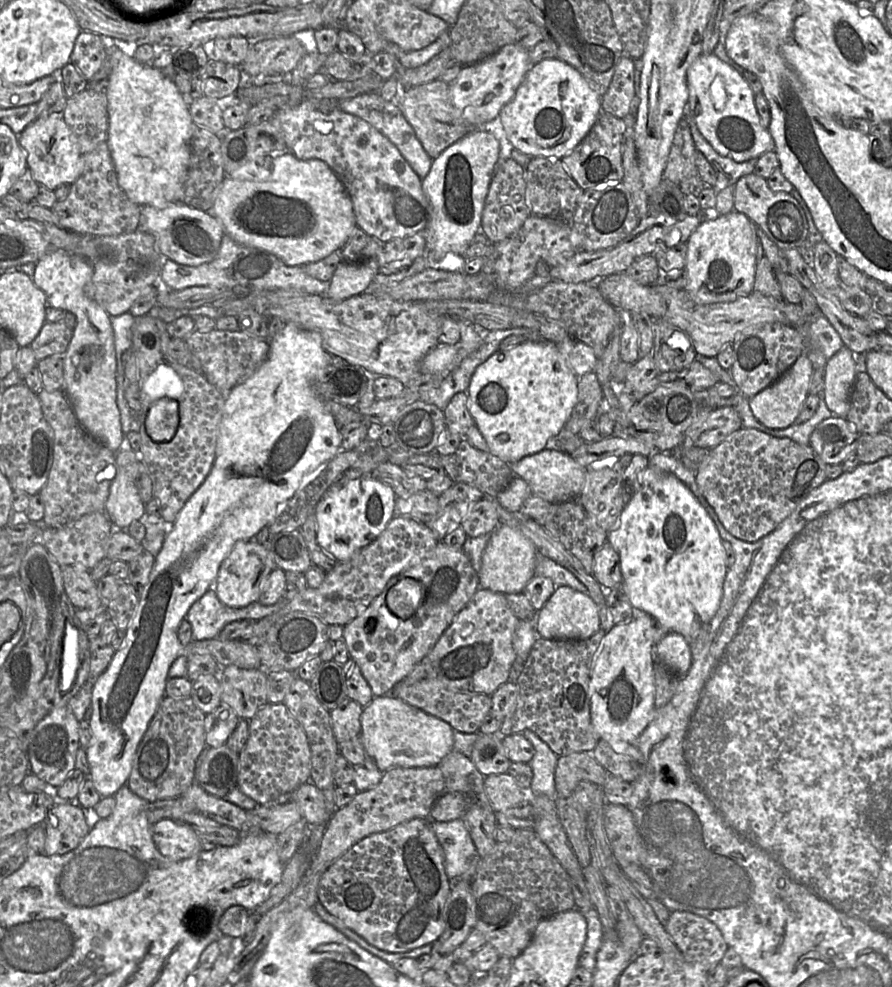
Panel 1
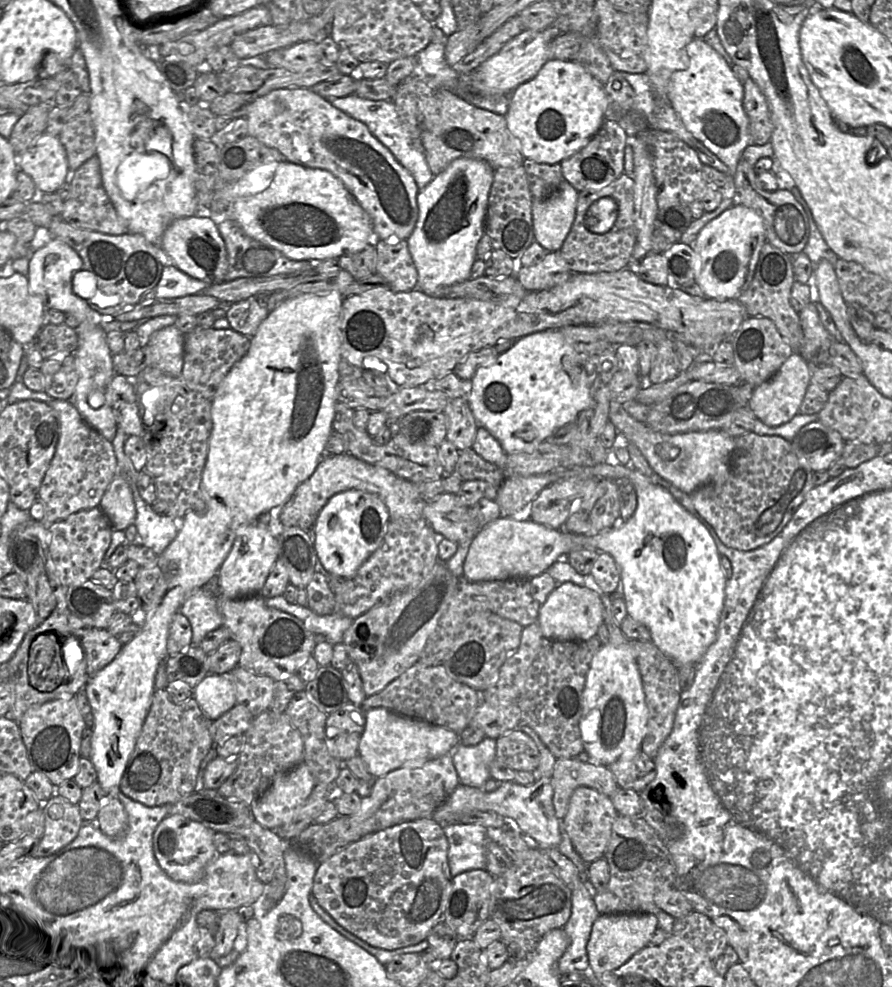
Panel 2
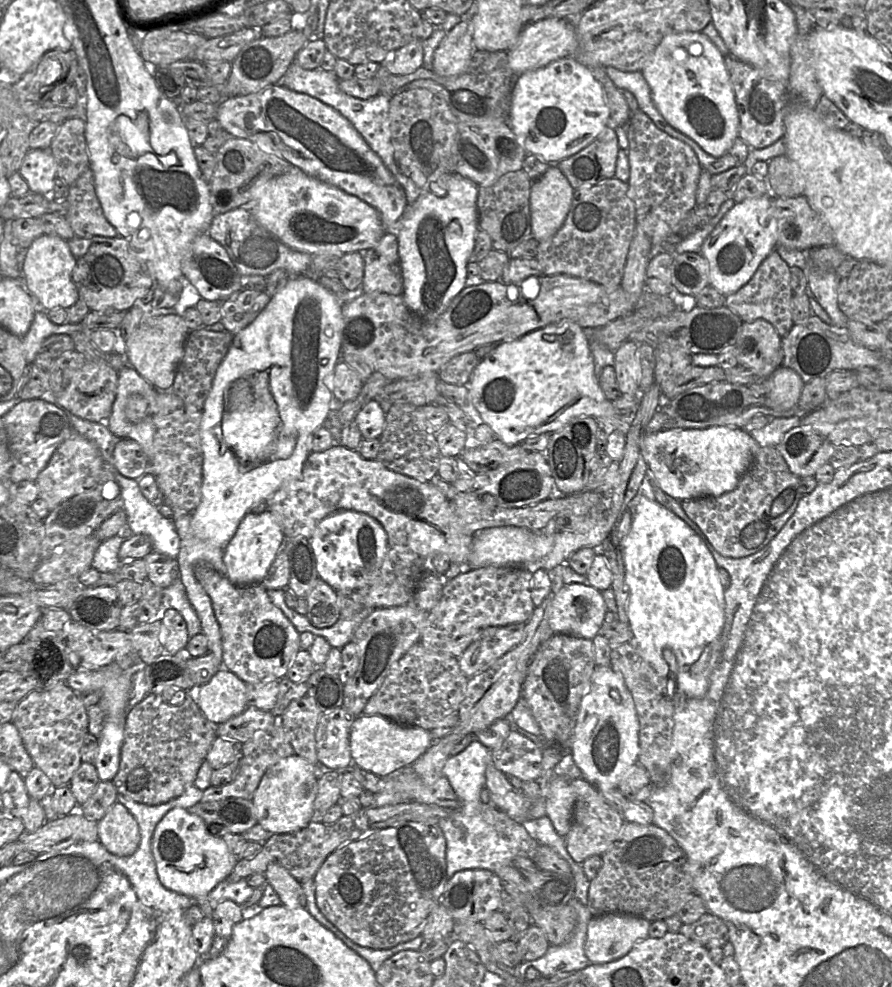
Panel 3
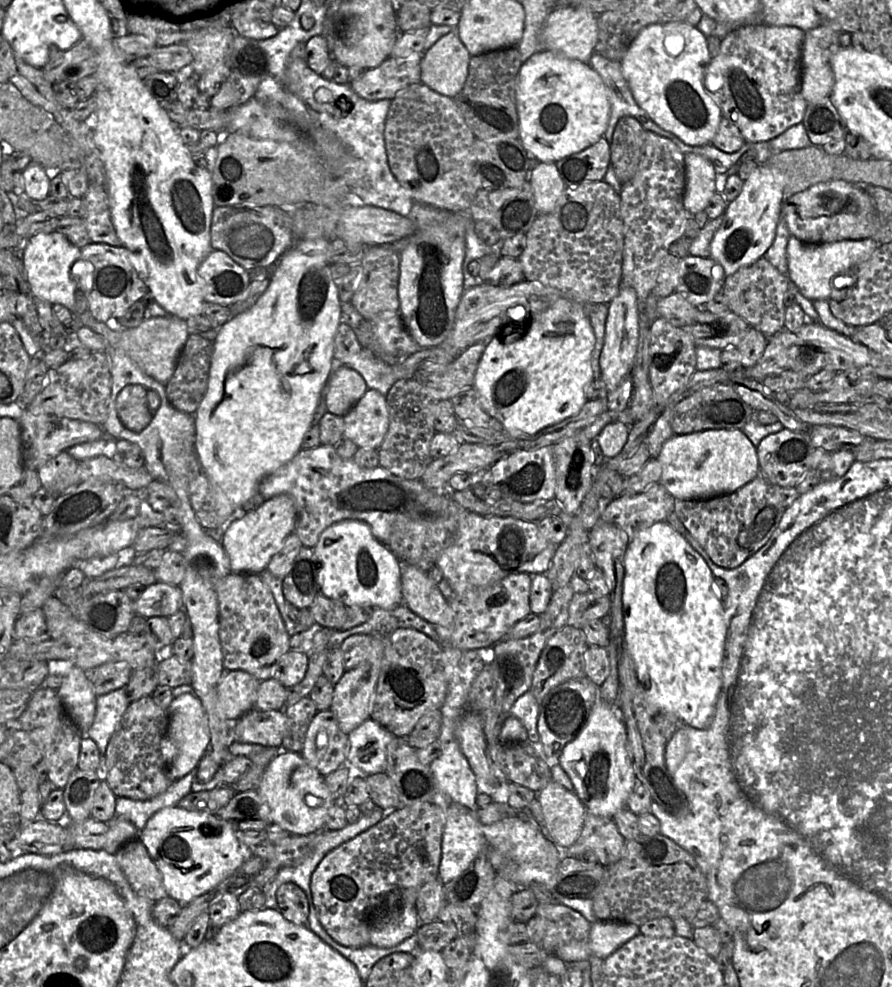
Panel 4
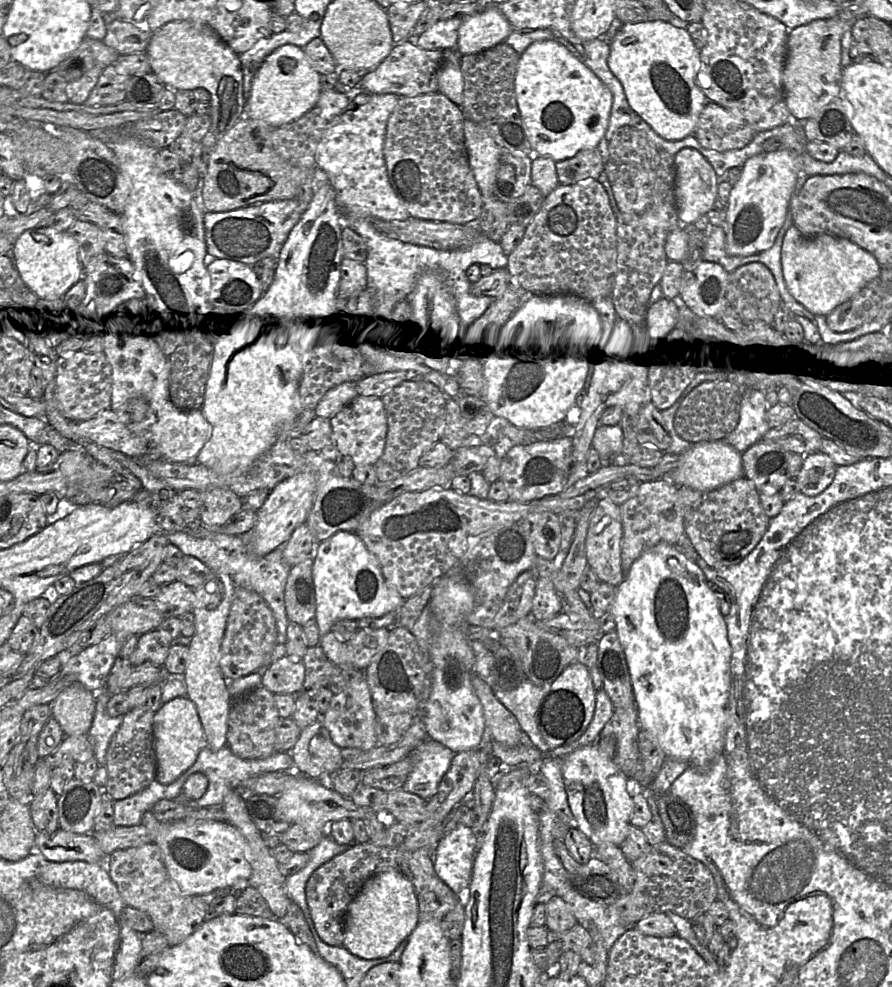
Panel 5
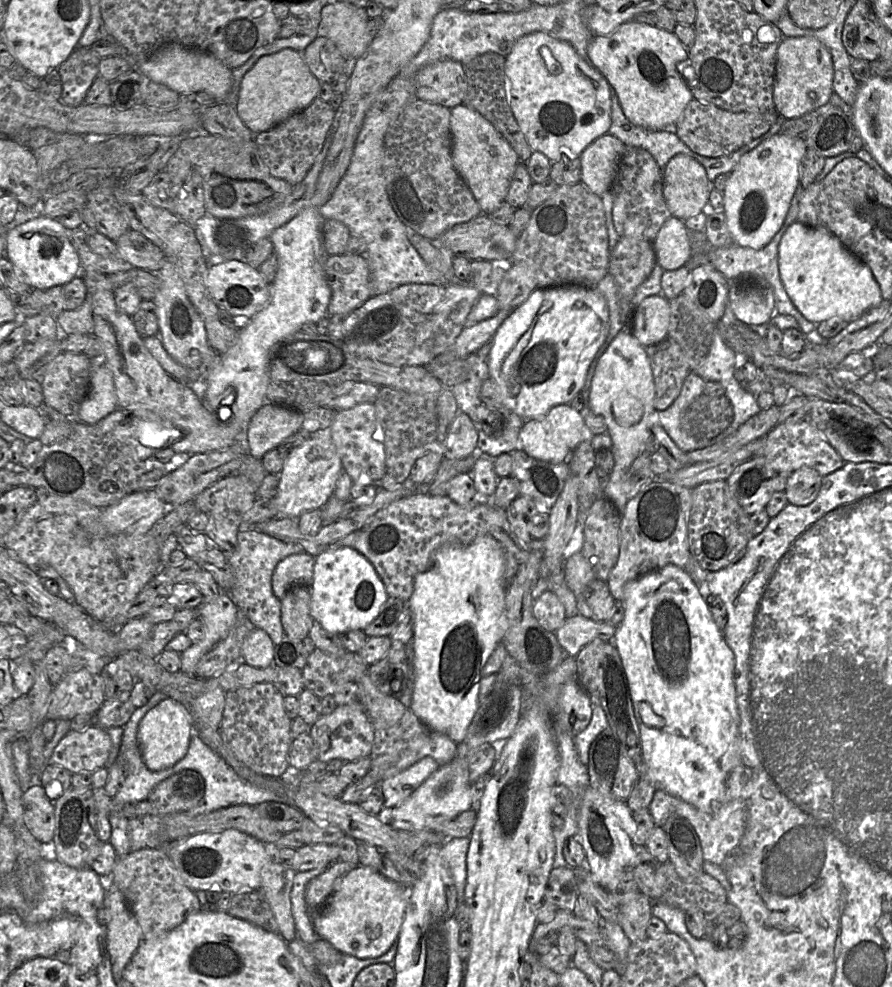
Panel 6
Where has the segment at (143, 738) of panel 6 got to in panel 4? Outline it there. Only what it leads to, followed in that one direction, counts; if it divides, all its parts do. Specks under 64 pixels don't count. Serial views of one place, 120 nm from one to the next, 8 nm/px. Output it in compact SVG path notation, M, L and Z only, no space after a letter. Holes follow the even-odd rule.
M185 693L174 698L167 710L169 725L161 742L161 753L168 764L169 777L175 782L197 769L200 760L210 749L211 736L207 714L194 693Z

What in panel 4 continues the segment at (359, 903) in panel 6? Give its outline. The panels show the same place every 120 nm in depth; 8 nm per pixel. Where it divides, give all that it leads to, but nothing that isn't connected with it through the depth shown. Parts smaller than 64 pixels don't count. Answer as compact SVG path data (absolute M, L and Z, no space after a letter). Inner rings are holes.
M400 905L389 914L379 914L370 928L369 945L389 948L414 935L420 927L415 905Z

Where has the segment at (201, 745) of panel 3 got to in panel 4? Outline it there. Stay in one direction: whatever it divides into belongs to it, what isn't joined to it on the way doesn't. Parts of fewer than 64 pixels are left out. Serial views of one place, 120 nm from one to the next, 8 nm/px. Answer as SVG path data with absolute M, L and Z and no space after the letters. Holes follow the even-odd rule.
M145 696L128 706L105 752L107 783L116 797L149 800L165 792L173 783L168 764L161 753L161 742L168 725L168 710L159 707L151 696Z

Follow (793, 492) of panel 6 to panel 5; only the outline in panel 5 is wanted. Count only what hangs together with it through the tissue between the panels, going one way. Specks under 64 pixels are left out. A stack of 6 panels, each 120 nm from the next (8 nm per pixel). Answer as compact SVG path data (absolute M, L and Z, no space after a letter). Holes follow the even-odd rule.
M817 452L806 455L795 479L799 492L809 497L819 495L832 483L836 468L827 454Z

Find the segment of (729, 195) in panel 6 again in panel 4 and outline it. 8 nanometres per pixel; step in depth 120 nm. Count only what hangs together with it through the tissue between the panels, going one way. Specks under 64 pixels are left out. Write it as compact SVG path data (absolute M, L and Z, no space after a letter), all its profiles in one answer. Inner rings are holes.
M759 165L744 181L740 194L727 204L723 222L710 247L710 258L723 267L726 276L762 258L772 245L782 207L783 187L784 177L779 170Z

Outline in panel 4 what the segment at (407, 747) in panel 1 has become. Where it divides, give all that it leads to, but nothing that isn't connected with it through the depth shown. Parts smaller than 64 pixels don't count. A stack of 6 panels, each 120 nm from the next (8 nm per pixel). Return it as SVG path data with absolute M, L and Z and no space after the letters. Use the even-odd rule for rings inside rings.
M367 719L349 734L349 768L361 775L385 773L388 745L394 736L373 719Z

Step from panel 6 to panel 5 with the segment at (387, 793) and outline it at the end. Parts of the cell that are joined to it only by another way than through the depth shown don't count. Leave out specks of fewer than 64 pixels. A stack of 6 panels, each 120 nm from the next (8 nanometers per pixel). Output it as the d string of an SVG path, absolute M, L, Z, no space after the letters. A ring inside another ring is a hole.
M436 740L424 741L407 756L412 762L412 770L402 789L424 800L431 798L437 793L455 754Z

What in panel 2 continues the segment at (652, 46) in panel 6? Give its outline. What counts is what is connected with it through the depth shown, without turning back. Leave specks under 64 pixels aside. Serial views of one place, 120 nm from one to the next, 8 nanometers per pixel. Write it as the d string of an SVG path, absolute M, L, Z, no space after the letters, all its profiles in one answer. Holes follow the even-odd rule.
M692 39L685 46L685 50L680 51L678 70L674 71L669 78L666 98L687 130L724 162L729 167L730 174L734 175L744 149L752 144L749 134L749 121L743 108L743 83L734 75L724 58L703 39Z

